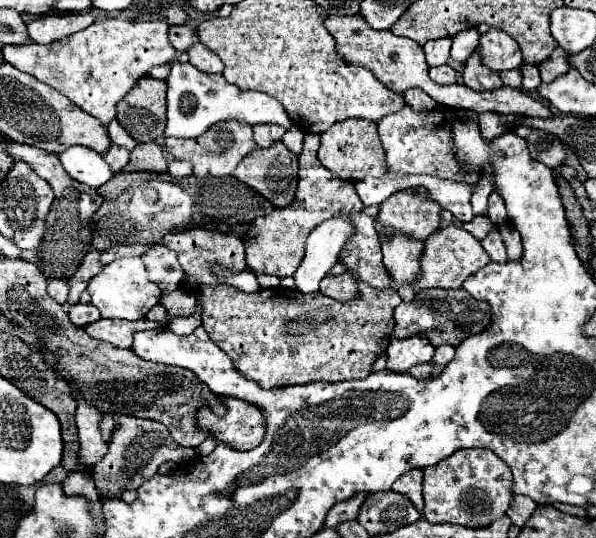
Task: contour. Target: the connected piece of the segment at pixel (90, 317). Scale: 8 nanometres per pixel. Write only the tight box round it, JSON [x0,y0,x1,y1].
[68,303,100,327]

